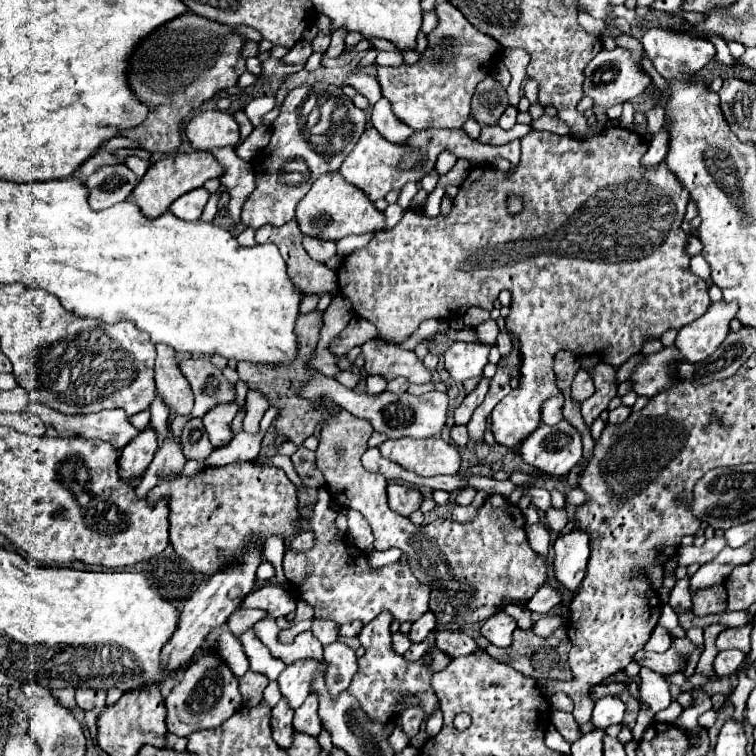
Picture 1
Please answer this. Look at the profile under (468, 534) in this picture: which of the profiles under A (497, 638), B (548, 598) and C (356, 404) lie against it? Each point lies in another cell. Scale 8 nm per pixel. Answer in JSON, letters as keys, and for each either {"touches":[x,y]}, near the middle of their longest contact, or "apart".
{"A":{"touches":[490,615]},"B":{"touches":[534,593]},"C":{"touches":[360,418]}}

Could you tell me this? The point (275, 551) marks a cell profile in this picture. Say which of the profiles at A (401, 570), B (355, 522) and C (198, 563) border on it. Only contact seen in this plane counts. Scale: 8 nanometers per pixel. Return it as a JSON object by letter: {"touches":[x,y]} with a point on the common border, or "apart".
{"A":{"touches":[283,569]},"B":"apart","C":{"touches":[273,537]}}

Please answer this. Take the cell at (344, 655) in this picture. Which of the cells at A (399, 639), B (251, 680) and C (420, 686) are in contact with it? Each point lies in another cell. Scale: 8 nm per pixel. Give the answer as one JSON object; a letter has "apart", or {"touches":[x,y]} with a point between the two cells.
{"A":"apart","B":"apart","C":{"touches":[354,674]}}

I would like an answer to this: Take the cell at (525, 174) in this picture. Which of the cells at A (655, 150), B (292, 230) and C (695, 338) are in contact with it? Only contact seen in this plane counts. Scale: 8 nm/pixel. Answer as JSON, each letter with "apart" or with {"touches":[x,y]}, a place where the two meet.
{"A":{"touches":[642,157]},"B":{"touches":[336,280]},"C":{"touches":[695,318]}}

